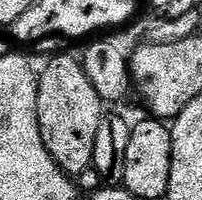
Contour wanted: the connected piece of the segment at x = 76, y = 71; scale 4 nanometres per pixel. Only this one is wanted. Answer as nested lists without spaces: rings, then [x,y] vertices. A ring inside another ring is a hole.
[[[54,56],[46,64],[46,69],[41,69],[38,78],[38,121],[40,122],[40,134],[44,138],[44,146],[48,150],[48,154],[52,154],[52,158],[56,161],[63,172],[71,178],[78,178],[81,172],[89,173],[94,162],[94,151],[96,150],[96,134],[100,131],[100,122],[104,115],[104,101],[100,98],[100,94],[96,94],[96,86],[92,86],[92,82],[88,82],[88,74],[82,69],[81,59],[70,56]]]

